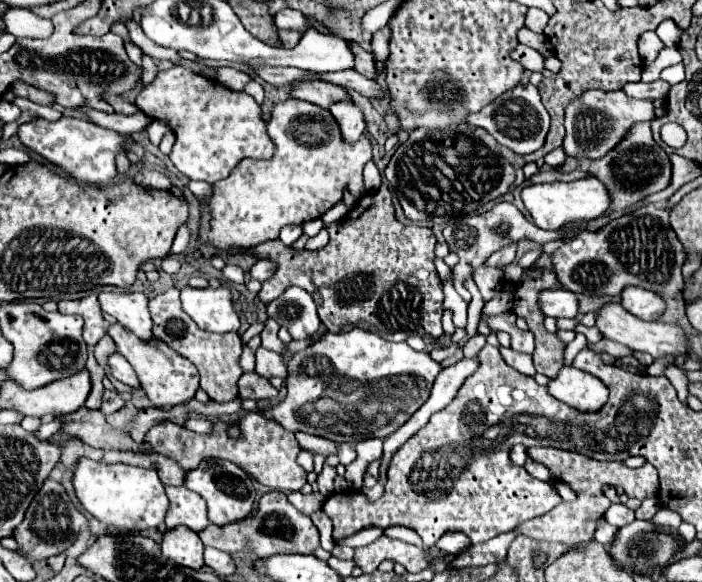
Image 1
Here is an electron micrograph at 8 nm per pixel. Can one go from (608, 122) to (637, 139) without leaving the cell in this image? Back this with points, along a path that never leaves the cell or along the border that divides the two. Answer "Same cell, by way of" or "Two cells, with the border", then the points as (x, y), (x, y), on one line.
Two cells, with the border (567, 157), (588, 160), (604, 158), (604, 156), (608, 155), (608, 152), (614, 150), (620, 142), (624, 141), (624, 138), (636, 124), (651, 122)

